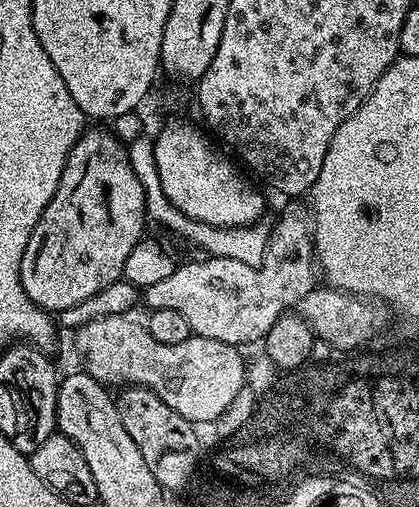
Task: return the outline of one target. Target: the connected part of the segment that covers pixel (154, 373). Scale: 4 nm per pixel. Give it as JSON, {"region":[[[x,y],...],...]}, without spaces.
{"region":[[[129,315],[90,319],[76,328],[75,335],[77,351],[81,354],[80,366],[86,375],[95,377],[95,381],[104,383],[110,389],[121,389],[126,385],[151,389],[151,393],[167,401],[167,405],[171,405],[175,413],[179,413],[184,419],[190,419],[194,425],[216,424],[220,420],[222,413],[228,409],[233,392],[237,391],[237,387],[243,382],[247,368],[247,361],[240,355],[242,352],[230,343],[211,341],[207,337],[193,335],[180,345],[163,345],[155,341],[155,337],[151,337],[144,322],[136,323]]]}

